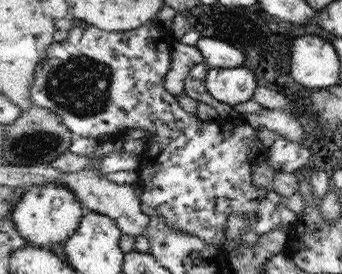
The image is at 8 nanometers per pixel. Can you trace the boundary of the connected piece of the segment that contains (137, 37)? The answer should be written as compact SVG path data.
M75 18L75 28L70 32L70 37L61 42L63 47L59 47L55 53L49 53L49 59L47 59L39 65L36 71L36 82L35 88L33 88L33 102L37 106L47 107L53 111L57 111L65 125L69 126L69 129L73 133L76 133L83 137L90 138L102 138L104 135L109 133L119 133L119 131L127 132L128 129L143 129L147 131L147 138L149 139L149 153L146 152L144 155L144 168L141 170L141 185L144 185L146 192L142 196L142 209L146 215L151 217L158 217L162 215L170 221L170 225L173 228L177 228L178 231L187 231L192 233L192 235L197 235L205 239L213 248L217 250L226 249L229 243L227 237L227 229L229 227L230 218L234 213L241 213L246 217L246 222L249 221L249 227L252 229L251 238L256 235L264 235L265 233L270 233L276 230L276 227L287 227L289 230L291 226L300 219L300 216L293 211L287 209L283 197L275 193L263 192L261 188L251 187L251 163L249 163L249 144L253 138L257 138L257 131L253 127L247 124L233 125L233 122L227 122L227 125L219 125L216 121L202 120L196 114L191 113L191 111L185 111L179 103L179 99L176 95L171 93L171 90L166 86L167 75L170 75L171 69L173 69L173 55L176 48L176 42L178 41L173 35L171 28L165 25L154 25L154 23L149 23L139 29L133 31L108 31L99 29L98 27L89 25L85 20Z

